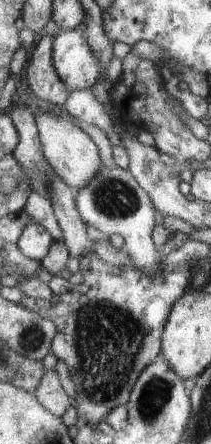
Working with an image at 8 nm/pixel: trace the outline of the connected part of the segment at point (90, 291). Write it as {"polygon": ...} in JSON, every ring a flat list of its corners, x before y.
{"polygon":[[93,251,86,253,80,260,80,273,83,280,80,284,73,286,65,295,53,295,49,301,33,299,24,296,19,305,28,307,50,319,57,326,57,335,53,339,52,353,67,365,71,383,75,385,77,395,74,398,79,404,77,406,78,423,95,427,103,423,103,419,115,407,127,406,131,392,141,373,154,364,162,355,162,335,165,331,165,323,169,319,169,313,176,301,179,301,191,285,191,264,183,264,175,271,165,271,161,275,143,273,140,269,129,266,105,263,106,261]]}

